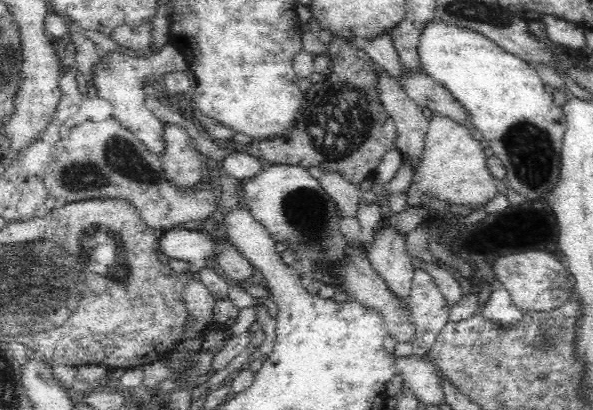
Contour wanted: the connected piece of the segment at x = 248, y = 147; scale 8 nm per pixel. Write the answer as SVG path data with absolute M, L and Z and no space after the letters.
M332 36L325 55L330 59L329 72L324 76L314 98L309 103L302 104L293 127L284 135L267 140L256 140L251 144L248 144L247 140L247 143L243 144L242 150L259 159L264 167L273 164L298 165L305 169L317 166L324 173L337 173L346 181L359 186L364 180L373 179L375 169L383 155L391 149L396 149L397 126L381 105L376 88L378 77L374 70L375 63L358 44Z

